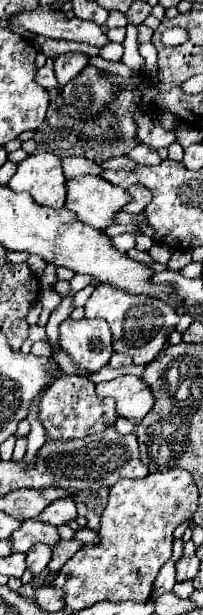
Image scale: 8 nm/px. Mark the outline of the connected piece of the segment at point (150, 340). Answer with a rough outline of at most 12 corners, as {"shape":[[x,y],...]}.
{"shape":[[96,287],[86,317],[112,329],[114,351],[148,365],[180,321],[164,301]]}

